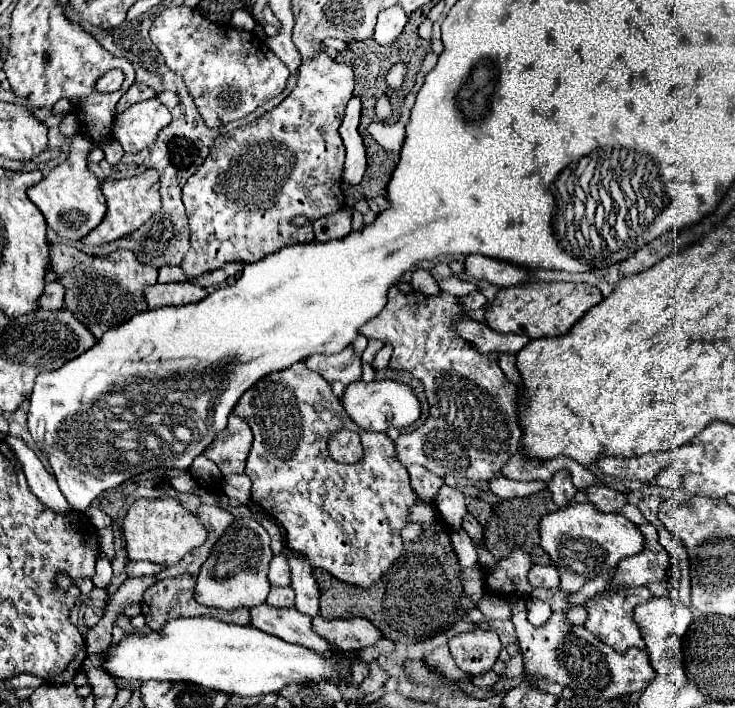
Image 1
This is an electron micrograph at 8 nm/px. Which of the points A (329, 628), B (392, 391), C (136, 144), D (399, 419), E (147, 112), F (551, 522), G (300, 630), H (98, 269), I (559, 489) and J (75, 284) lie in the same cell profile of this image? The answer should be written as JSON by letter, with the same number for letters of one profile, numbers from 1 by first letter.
{"A":1,"B":2,"C":3,"D":2,"E":3,"F":4,"G":5,"H":6,"I":7,"J":6}

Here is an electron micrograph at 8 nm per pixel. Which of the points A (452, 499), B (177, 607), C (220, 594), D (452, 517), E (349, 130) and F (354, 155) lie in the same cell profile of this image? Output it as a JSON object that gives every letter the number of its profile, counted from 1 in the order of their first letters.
{"A":1,"B":2,"C":3,"D":1,"E":4,"F":4}

